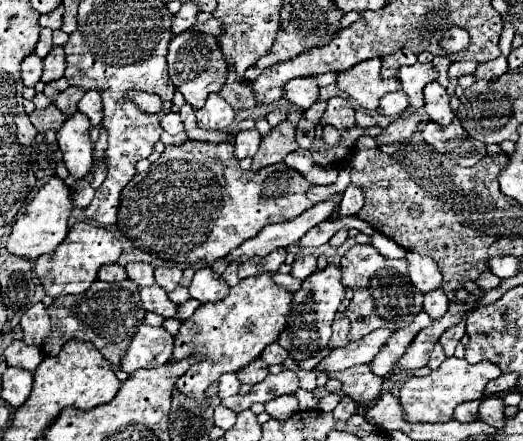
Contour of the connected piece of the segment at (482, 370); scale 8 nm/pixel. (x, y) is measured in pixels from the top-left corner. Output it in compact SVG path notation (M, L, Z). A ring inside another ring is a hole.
M446 358L440 368L432 370L424 378L408 378L400 388L400 404L404 406L404 414L408 422L448 422L452 420L452 412L462 402L482 400L486 392L486 384L498 378L502 372L496 364L482 360L480 364L468 364L466 360Z

